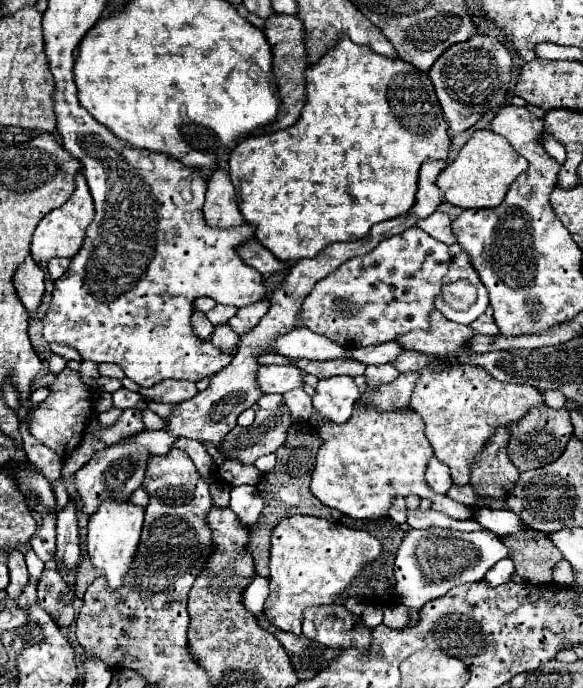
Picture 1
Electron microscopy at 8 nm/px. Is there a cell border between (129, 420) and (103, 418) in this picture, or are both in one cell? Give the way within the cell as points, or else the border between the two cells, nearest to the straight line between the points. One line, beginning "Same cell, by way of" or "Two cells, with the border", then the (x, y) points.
Two cells, with the border (98, 429), (105, 429), (109, 426), (112, 426), (120, 418), (120, 415), (122, 415), (123, 410)

